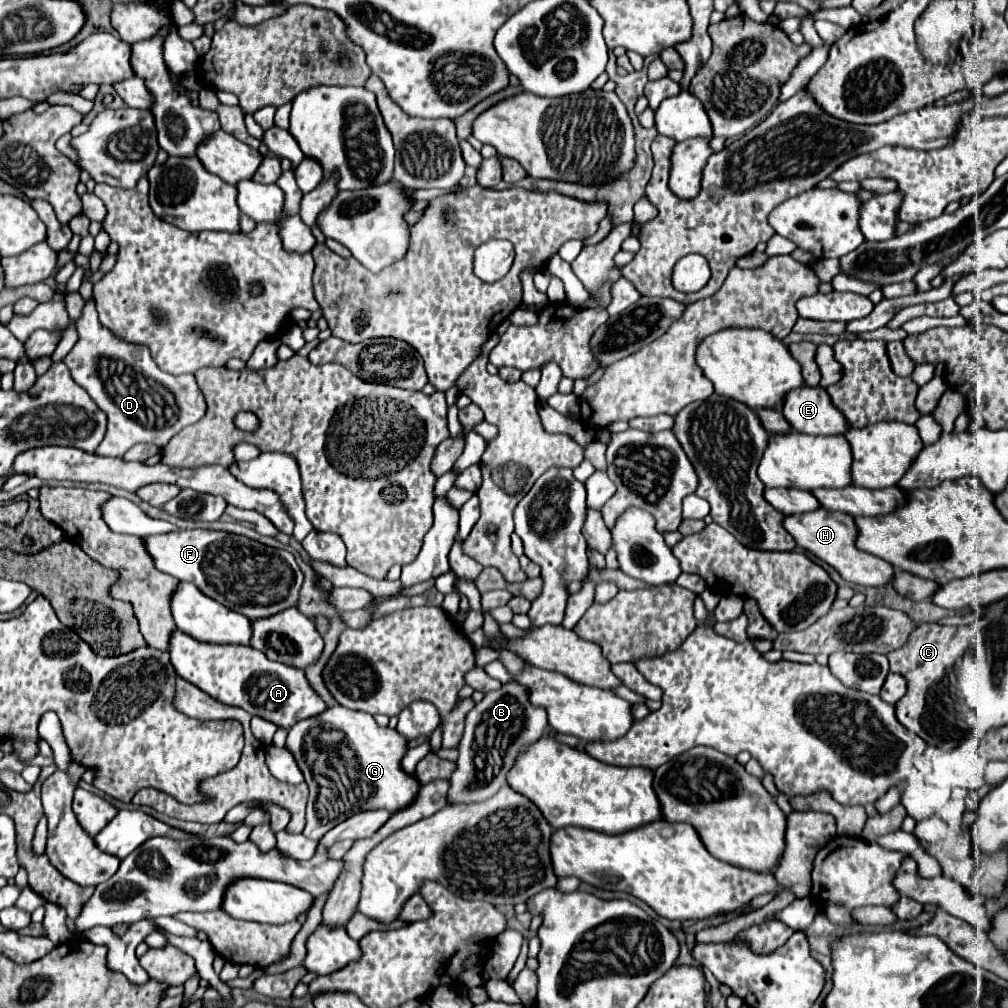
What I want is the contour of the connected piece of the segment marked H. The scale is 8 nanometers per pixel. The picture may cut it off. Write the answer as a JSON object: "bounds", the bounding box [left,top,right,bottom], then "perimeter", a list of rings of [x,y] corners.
{"bounds":[784,508,894,586],"perimeter":[[[824,508],[816,512],[808,512],[808,514],[792,514],[784,518],[784,528],[794,536],[800,548],[812,552],[814,556],[818,556],[820,560],[836,568],[846,582],[852,582],[858,586],[888,586],[890,578],[894,576],[894,568],[890,566],[890,562],[884,562],[882,558],[876,558],[874,554],[868,554],[856,548],[858,530],[856,530],[854,518],[848,514],[828,512]]]}

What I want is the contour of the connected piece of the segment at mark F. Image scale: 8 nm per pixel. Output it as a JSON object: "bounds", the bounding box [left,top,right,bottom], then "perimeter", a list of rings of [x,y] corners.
{"bounds":[144,530,304,620],"perimeter":[[[178,530],[170,534],[148,536],[144,538],[144,542],[160,572],[174,576],[180,582],[192,582],[202,594],[208,594],[212,600],[228,606],[238,614],[248,616],[250,620],[270,618],[272,614],[278,614],[280,610],[298,604],[304,574],[288,550],[276,550],[256,540],[250,540],[246,536],[220,532],[220,530]]]}

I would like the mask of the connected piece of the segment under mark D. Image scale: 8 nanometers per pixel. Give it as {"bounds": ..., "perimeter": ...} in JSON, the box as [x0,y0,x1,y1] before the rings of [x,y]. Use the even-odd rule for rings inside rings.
{"bounds":[64,300,206,456],"perimeter":[[[94,300],[86,302],[80,318],[74,324],[78,332],[78,342],[64,356],[64,364],[70,368],[72,378],[80,386],[84,386],[90,398],[108,416],[108,432],[102,444],[98,446],[96,454],[124,456],[124,452],[128,452],[138,442],[152,442],[158,448],[162,448],[176,432],[180,432],[188,424],[196,424],[204,416],[206,404],[194,374],[172,376],[160,370],[152,360],[150,348],[146,344],[126,342],[100,324]],[[156,390],[170,392],[174,404],[166,400],[156,402]]]}

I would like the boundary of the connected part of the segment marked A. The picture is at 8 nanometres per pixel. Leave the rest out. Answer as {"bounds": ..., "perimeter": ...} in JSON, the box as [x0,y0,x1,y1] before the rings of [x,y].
{"bounds":[170,630,328,728],"perimeter":[[[174,630],[170,640],[170,662],[176,672],[228,706],[238,706],[252,716],[264,718],[278,728],[292,728],[304,718],[314,718],[328,706],[320,694],[310,686],[304,670],[268,660],[260,650],[236,644],[204,644]]]}

